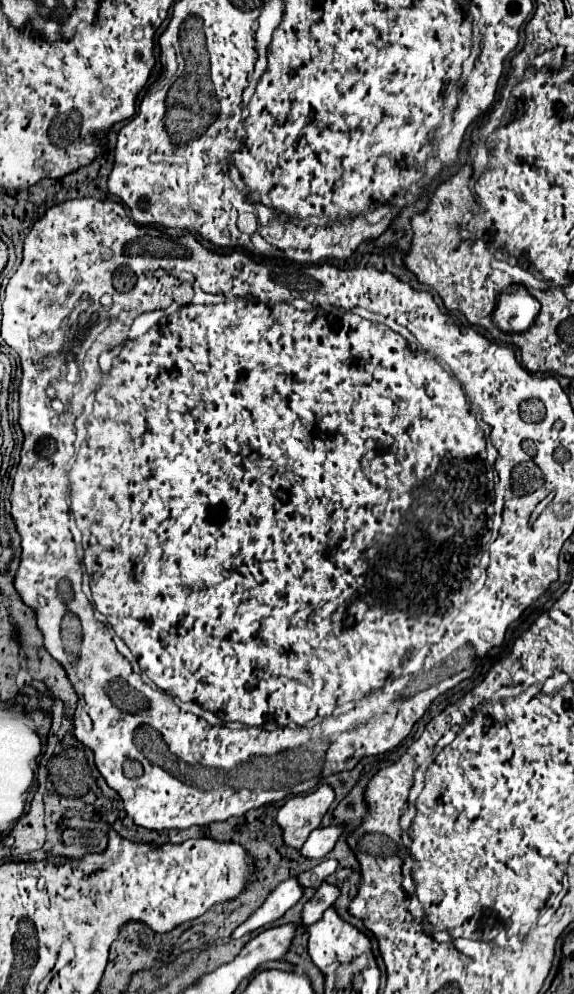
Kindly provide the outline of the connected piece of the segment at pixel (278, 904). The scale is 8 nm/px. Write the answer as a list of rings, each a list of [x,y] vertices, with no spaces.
[[[289,878],[285,882],[281,882],[269,896],[267,900],[257,908],[257,912],[253,912],[253,916],[249,916],[235,932],[233,938],[241,938],[247,932],[253,932],[269,922],[275,922],[277,918],[281,918],[293,904],[297,904],[303,896],[303,888],[297,884],[297,878]]]

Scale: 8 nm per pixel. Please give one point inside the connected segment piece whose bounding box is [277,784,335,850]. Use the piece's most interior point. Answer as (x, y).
(299, 815)

